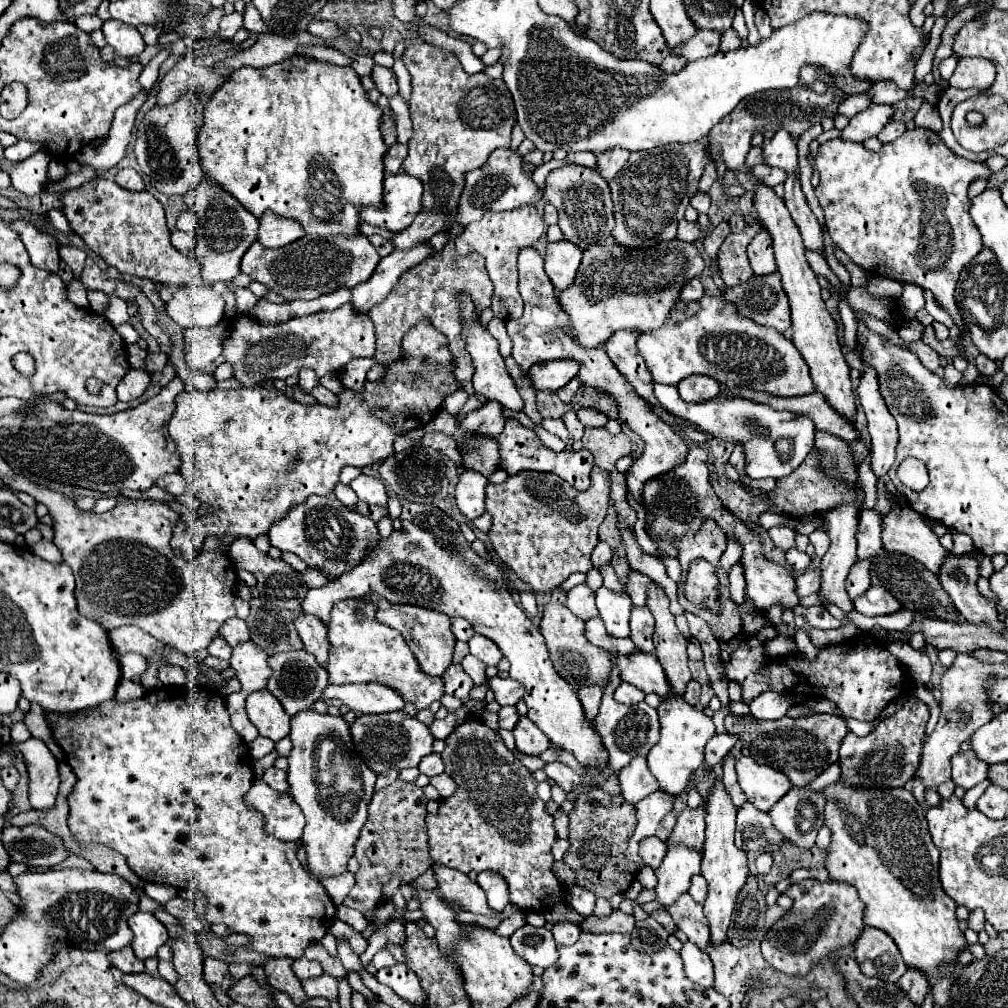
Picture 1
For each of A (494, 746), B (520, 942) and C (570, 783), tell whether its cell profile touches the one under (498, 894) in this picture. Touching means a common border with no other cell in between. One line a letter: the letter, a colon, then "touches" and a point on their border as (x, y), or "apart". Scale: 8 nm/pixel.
A: touches (502, 878)
B: apart
C: apart

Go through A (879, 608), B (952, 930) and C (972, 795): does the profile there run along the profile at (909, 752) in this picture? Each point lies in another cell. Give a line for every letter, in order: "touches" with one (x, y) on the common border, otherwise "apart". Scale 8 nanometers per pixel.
A: apart
B: touches (869, 786)
C: apart

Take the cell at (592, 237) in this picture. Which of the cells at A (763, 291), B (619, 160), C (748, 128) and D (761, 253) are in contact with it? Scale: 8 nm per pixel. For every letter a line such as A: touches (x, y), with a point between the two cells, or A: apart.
A: apart
B: touches (602, 176)
C: apart
D: apart

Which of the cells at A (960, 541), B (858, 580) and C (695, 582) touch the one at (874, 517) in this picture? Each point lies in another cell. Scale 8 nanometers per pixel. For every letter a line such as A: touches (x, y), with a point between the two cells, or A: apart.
A: apart
B: touches (865, 558)
C: apart

